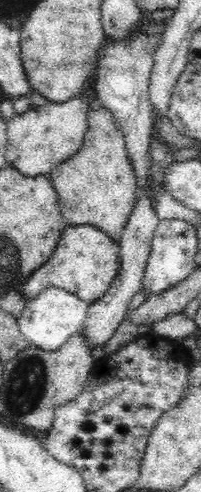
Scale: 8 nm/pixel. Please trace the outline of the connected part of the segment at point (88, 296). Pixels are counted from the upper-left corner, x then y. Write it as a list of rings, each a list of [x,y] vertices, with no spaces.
[[[67,225],[48,260],[40,268],[36,268],[36,272],[32,271],[26,277],[20,287],[20,297],[24,301],[30,301],[48,287],[58,287],[92,305],[112,285],[112,279],[119,267],[118,251],[119,243],[101,229],[90,225]]]

